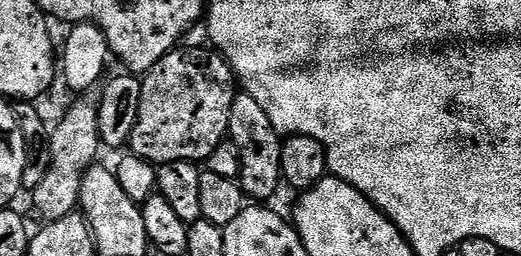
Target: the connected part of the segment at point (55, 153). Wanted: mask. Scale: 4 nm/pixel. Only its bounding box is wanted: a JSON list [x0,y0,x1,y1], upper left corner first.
[29,90,101,223]

